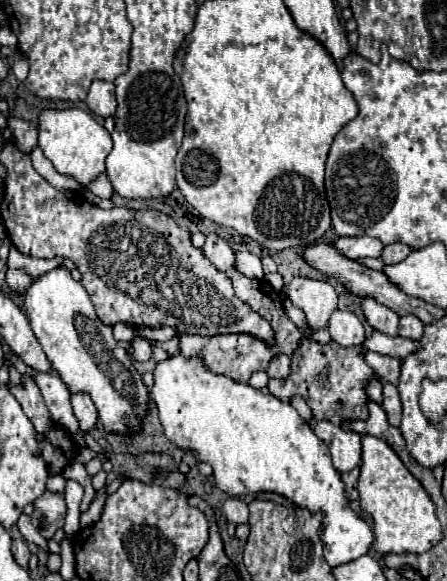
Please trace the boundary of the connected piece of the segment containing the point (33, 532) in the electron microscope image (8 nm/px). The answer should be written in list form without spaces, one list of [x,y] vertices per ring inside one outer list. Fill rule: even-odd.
[[[22,514],[17,521],[17,527],[27,542],[36,544],[39,548],[49,553],[47,540],[42,537],[31,523],[30,517]]]

